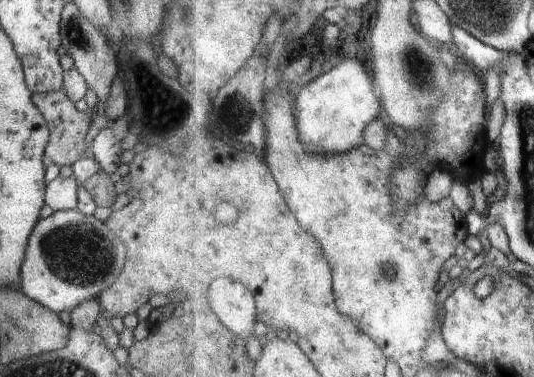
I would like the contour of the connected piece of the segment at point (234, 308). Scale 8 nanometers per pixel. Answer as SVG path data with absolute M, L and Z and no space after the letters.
M219 276L209 289L213 310L235 335L249 339L255 333L259 321L258 303L249 287L237 283L235 279Z

